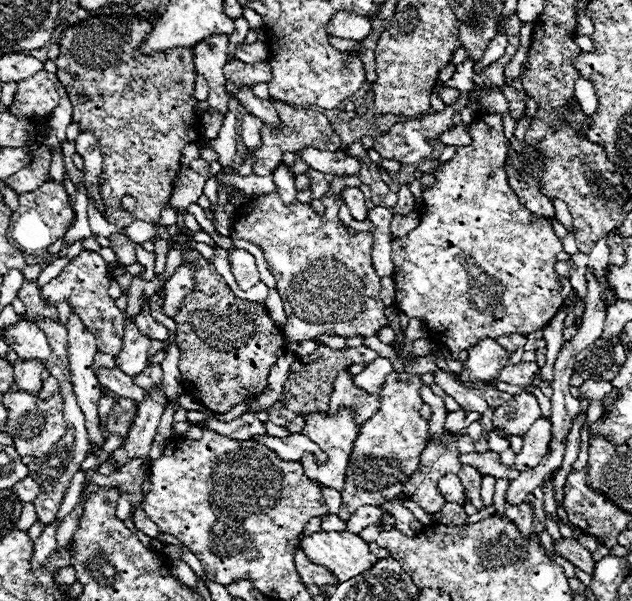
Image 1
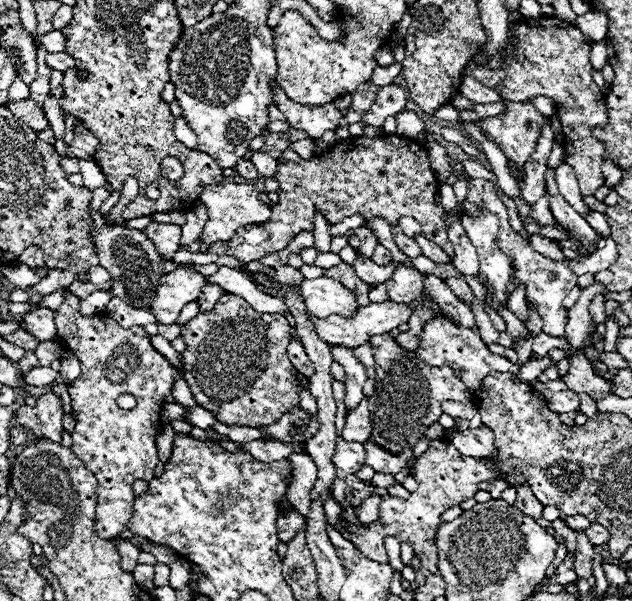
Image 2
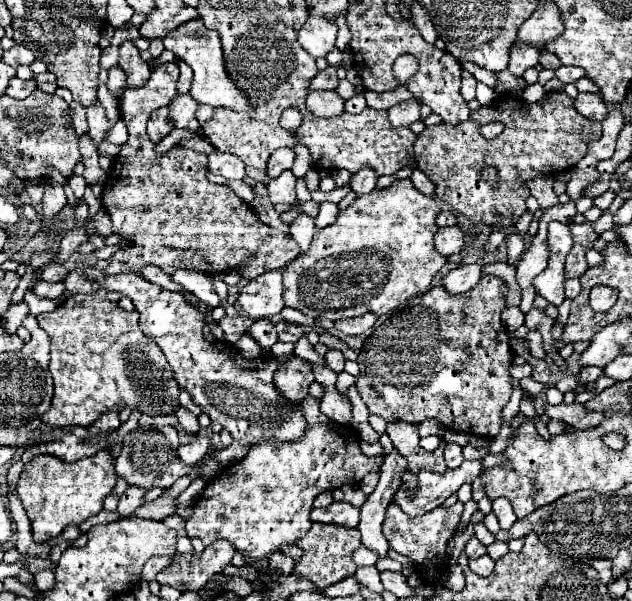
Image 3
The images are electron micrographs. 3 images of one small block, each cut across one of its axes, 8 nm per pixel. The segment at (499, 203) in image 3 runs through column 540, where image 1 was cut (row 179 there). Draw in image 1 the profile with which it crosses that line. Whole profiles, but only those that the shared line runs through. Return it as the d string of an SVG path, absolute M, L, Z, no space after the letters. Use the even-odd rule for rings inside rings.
M94 16L94 18L88 18L88 20L82 20L80 24L72 26L72 28L66 28L60 36L60 56L56 60L56 66L58 66L58 80L62 84L66 84L66 90L68 90L68 96L70 96L70 102L72 102L72 108L74 108L74 120L80 122L80 128L82 130L90 130L98 144L100 144L100 150L102 150L102 156L104 156L104 168L102 168L102 174L100 174L100 198L104 202L104 216L110 224L118 226L118 228L126 228L128 224L132 224L134 220L144 220L144 222L150 222L150 224L156 224L158 218L160 218L160 212L162 208L168 204L170 200L170 194L172 194L172 188L174 188L174 180L178 176L178 170L180 170L180 158L182 158L182 148L190 142L196 142L200 140L202 132L200 132L200 122L198 122L198 116L194 112L194 106L198 104L198 100L194 100L192 92L194 92L194 76L196 76L196 70L194 70L194 58L192 58L192 50L188 48L178 48L178 52L156 52L154 56L142 56L138 52L142 40L146 40L146 36L152 32L152 26L154 26L154 20L144 20L144 18L116 18L116 16ZM122 196L134 196L138 202L136 202L136 208L134 212L124 212L122 206L120 206L120 200Z

